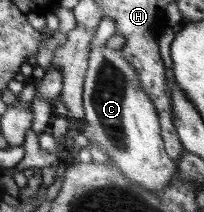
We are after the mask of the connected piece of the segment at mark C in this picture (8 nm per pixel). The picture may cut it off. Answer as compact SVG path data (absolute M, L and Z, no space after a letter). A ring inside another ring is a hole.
M105 44L91 49L83 80L86 126L81 132L91 142L98 144L131 182L152 192L162 192L178 166L166 153L156 107L141 89L136 76L121 49L108 49Z

